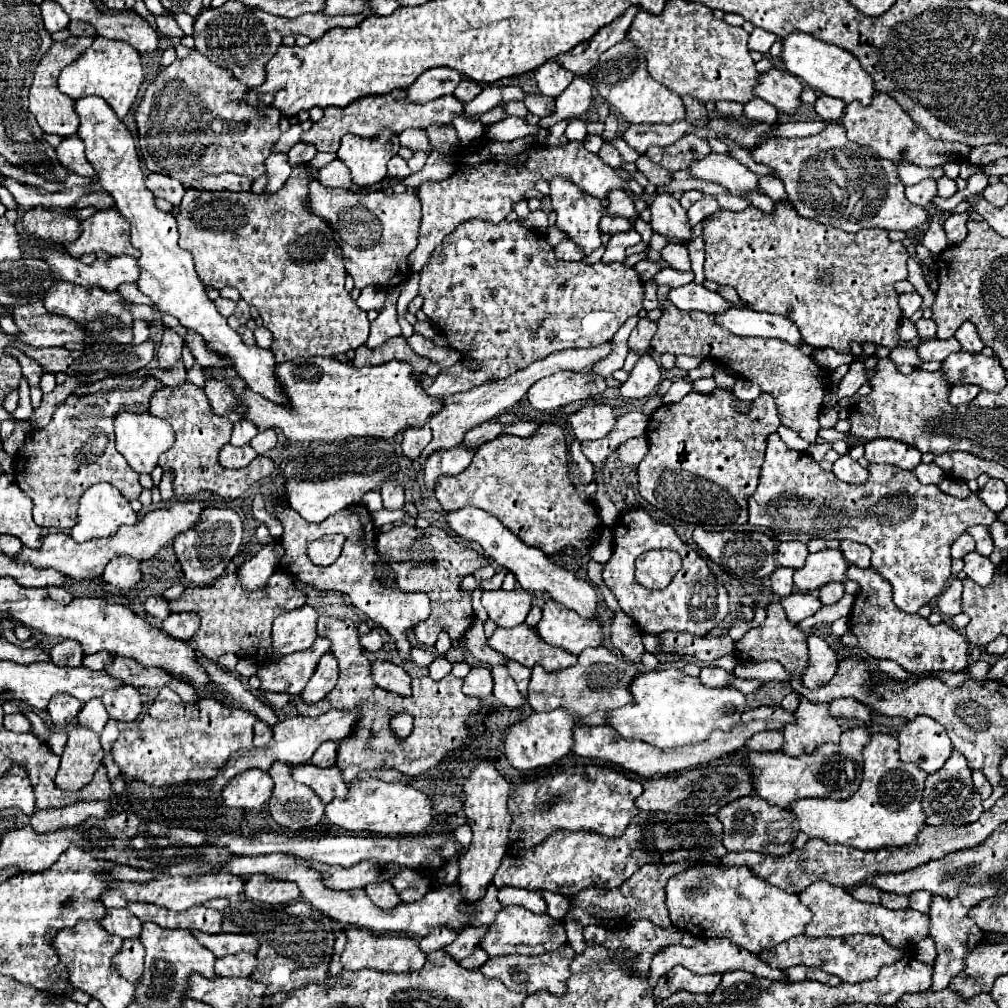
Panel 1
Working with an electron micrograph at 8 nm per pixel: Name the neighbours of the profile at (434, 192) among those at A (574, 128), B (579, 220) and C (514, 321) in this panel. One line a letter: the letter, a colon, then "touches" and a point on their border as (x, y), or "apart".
A: touches (577, 140)
B: touches (578, 186)
C: touches (456, 228)

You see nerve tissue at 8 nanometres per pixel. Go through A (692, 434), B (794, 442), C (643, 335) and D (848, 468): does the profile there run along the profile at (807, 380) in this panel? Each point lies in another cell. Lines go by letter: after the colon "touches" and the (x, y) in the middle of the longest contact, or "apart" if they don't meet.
A: touches (775, 404)
B: touches (796, 432)
C: touches (654, 334)
D: apart

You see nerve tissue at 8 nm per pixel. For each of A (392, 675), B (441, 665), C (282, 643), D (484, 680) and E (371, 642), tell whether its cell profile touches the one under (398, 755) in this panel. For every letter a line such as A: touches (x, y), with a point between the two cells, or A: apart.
A: touches (389, 690)
B: touches (437, 680)
C: touches (316, 626)
D: touches (466, 694)
E: touches (361, 643)

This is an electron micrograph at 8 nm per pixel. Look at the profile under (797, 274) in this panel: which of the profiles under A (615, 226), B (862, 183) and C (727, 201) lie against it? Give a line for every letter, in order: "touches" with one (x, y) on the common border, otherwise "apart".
A: apart
B: touches (831, 224)
C: touches (735, 211)

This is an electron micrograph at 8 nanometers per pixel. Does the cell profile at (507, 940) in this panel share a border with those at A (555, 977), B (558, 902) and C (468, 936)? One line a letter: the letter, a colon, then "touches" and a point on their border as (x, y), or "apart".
A: touches (527, 954)
B: touches (554, 918)
C: touches (483, 936)

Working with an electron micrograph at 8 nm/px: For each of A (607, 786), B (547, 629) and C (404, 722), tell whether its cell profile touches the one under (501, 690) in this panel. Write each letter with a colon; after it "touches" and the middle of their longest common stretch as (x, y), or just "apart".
A: apart
B: apart
C: apart

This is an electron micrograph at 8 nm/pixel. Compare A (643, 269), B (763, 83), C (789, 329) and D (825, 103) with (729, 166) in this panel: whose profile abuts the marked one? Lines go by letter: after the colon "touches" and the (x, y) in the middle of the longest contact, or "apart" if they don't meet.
A: apart
B: apart
C: apart
D: apart

